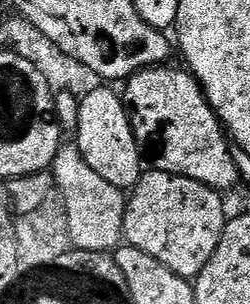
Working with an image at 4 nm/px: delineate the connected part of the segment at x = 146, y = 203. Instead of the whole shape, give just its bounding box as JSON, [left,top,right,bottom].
[124,170,227,281]

